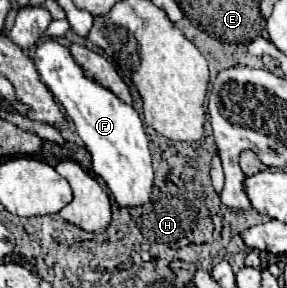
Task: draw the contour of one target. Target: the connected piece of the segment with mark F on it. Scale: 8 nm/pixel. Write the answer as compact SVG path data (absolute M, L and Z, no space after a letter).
M42 39L36 45L32 61L40 75L40 81L54 95L54 99L62 103L66 115L74 121L80 139L92 155L94 173L106 181L116 203L120 207L144 205L152 193L154 173L148 139L138 111L132 105L120 101L104 85L98 85L98 81L86 77L84 69L74 61L68 47L58 39Z

